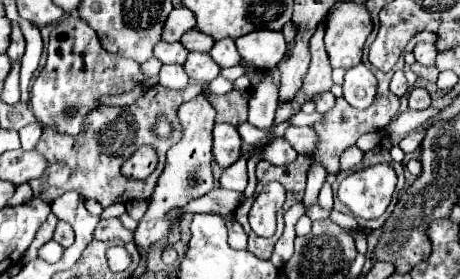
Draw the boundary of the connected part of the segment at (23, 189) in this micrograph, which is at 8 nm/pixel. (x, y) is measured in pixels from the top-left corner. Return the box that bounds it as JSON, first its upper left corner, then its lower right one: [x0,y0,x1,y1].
[8,183,32,205]

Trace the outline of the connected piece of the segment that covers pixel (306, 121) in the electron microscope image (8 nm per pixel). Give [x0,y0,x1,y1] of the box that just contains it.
[289,111,323,126]

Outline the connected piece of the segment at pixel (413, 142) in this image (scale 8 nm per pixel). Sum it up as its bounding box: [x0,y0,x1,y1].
[399,130,425,154]

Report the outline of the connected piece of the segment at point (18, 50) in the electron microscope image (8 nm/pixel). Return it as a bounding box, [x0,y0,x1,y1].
[8,23,24,61]

